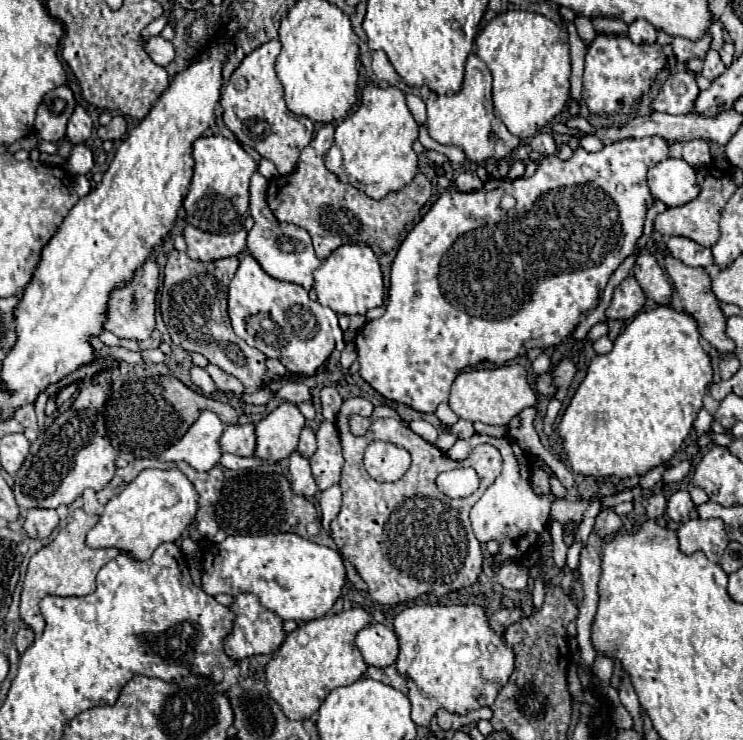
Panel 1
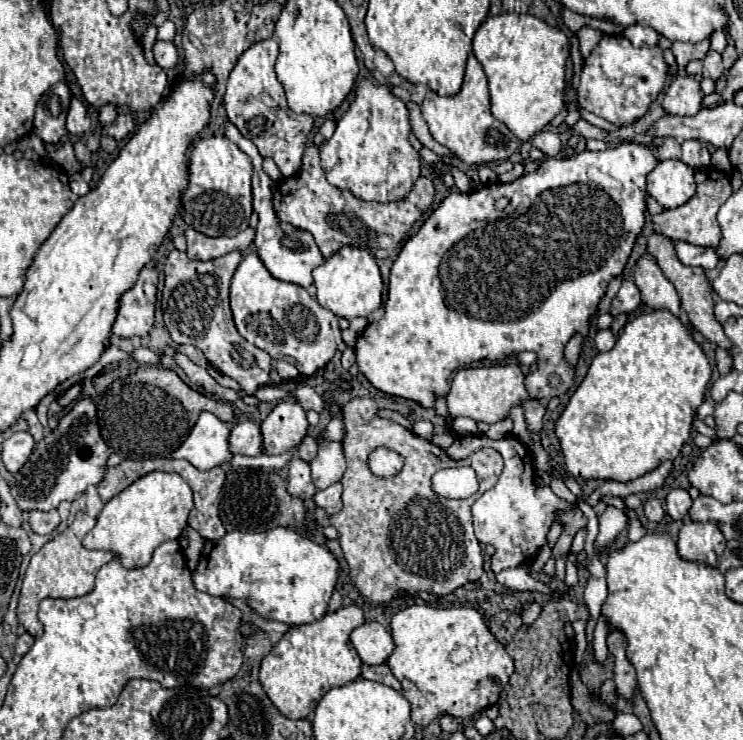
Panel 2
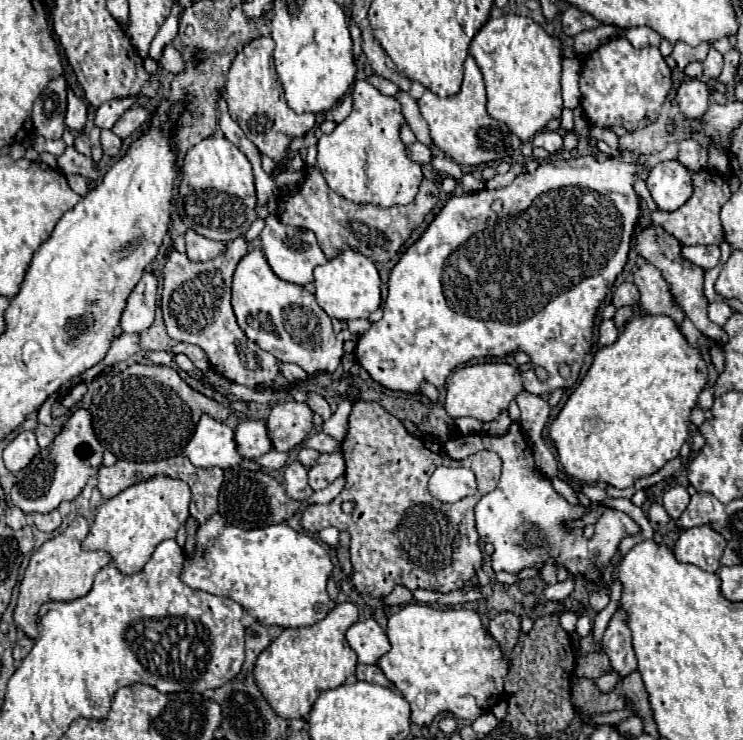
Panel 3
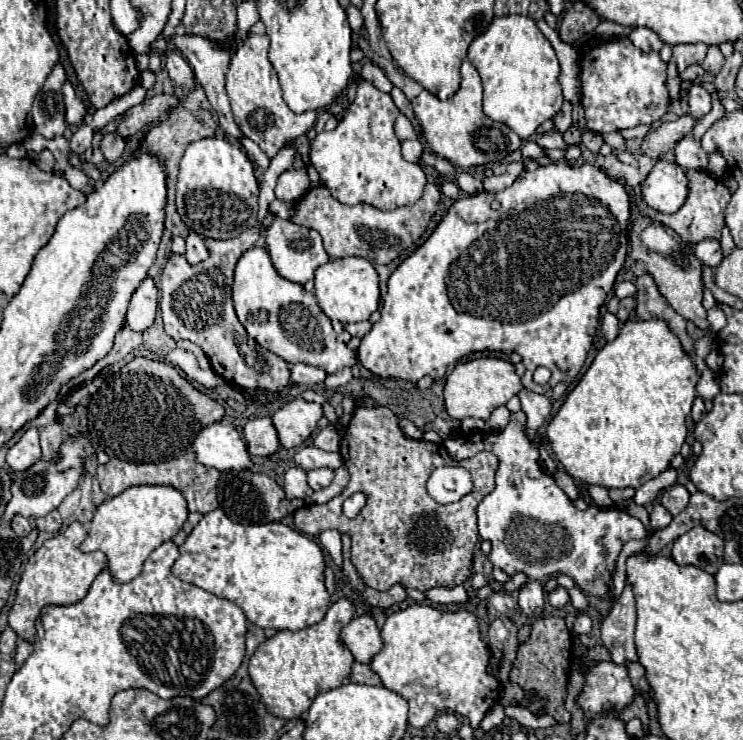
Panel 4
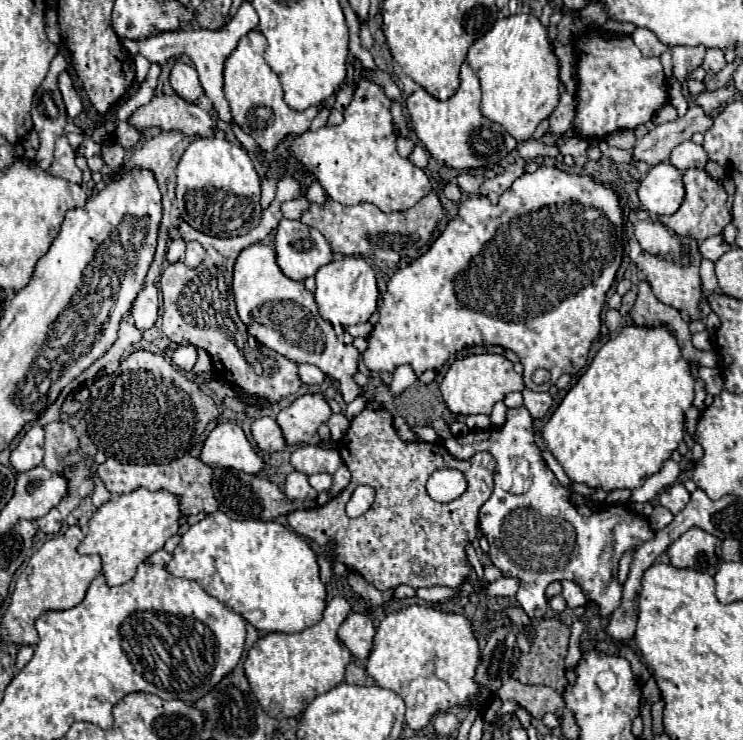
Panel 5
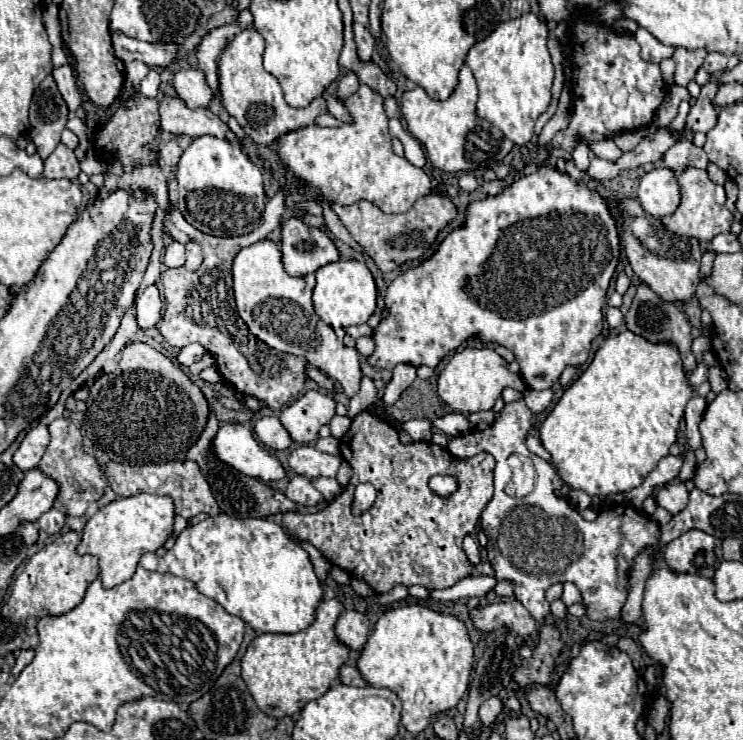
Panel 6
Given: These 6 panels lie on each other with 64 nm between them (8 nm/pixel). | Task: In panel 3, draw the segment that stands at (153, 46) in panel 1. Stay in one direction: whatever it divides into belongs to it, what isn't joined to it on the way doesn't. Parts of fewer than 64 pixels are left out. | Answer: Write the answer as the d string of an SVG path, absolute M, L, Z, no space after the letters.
M164 46L164 50L162 50L162 56L158 58L158 62L160 62L160 66L164 68L164 70L170 70L170 72L174 72L174 74L178 74L178 72L182 72L182 68L184 68L184 62L182 62L182 58L180 58L180 52L174 48L174 46Z

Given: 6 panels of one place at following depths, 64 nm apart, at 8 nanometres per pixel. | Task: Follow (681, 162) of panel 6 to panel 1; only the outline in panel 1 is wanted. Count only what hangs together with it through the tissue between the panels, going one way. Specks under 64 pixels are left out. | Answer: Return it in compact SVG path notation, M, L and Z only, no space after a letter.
M704 138L684 142L684 160L694 168L702 168L702 166L712 164L708 142Z

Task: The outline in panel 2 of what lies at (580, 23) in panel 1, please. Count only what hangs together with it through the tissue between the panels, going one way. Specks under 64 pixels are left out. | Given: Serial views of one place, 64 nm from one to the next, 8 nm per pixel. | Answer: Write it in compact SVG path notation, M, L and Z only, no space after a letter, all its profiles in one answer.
M582 26L582 28L578 30L580 52L582 52L582 56L584 56L584 58L586 58L586 56L592 52L592 48L598 44L598 40L600 40L602 36L604 36L602 32L598 32L598 30L590 28L590 26Z

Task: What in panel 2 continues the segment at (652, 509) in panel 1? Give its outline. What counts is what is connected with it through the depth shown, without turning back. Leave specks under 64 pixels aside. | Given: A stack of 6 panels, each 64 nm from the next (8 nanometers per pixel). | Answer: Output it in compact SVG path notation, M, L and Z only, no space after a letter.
M650 498L646 504L644 504L644 514L650 522L660 522L662 516L664 516L664 506L658 498Z

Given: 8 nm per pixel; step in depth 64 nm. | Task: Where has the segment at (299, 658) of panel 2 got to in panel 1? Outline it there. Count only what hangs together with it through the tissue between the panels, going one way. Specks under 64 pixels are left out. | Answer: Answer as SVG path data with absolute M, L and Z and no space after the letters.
M350 608L334 616L324 616L306 624L300 624L290 632L266 666L266 688L270 696L282 706L290 720L306 720L318 712L330 690L338 686L350 686L360 680L368 664L356 648L356 636L370 626L372 616L362 608Z

